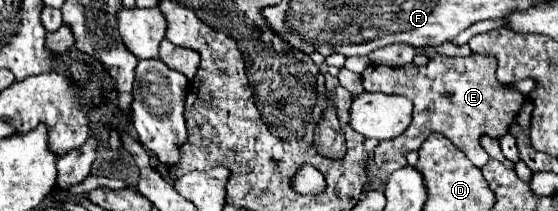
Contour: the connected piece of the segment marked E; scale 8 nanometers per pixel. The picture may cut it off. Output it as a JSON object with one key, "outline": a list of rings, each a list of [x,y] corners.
{"outline":[[[471,53],[467,59],[437,55],[429,59],[425,67],[417,67],[413,63],[403,67],[369,65],[361,73],[365,91],[403,95],[413,101],[413,121],[409,129],[395,139],[381,141],[371,153],[373,163],[385,173],[403,169],[407,167],[407,153],[417,151],[431,133],[441,133],[457,149],[461,149],[475,167],[483,167],[489,161],[489,155],[481,147],[481,137],[487,135],[491,139],[501,139],[509,131],[509,123],[523,103],[523,95],[517,89],[497,81],[495,65],[495,57],[475,53]]]}

